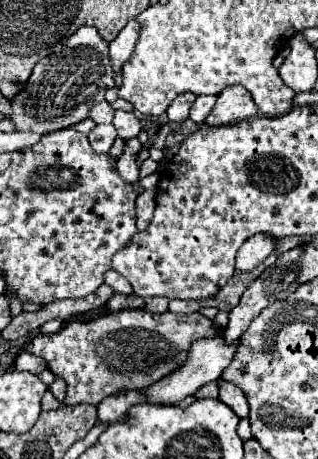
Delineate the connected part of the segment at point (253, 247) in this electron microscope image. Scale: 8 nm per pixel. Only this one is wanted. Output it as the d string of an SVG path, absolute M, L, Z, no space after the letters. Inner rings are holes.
M258 233L250 237L236 255L236 271L250 271L256 265L260 265L276 247L276 239L272 239L266 233Z

